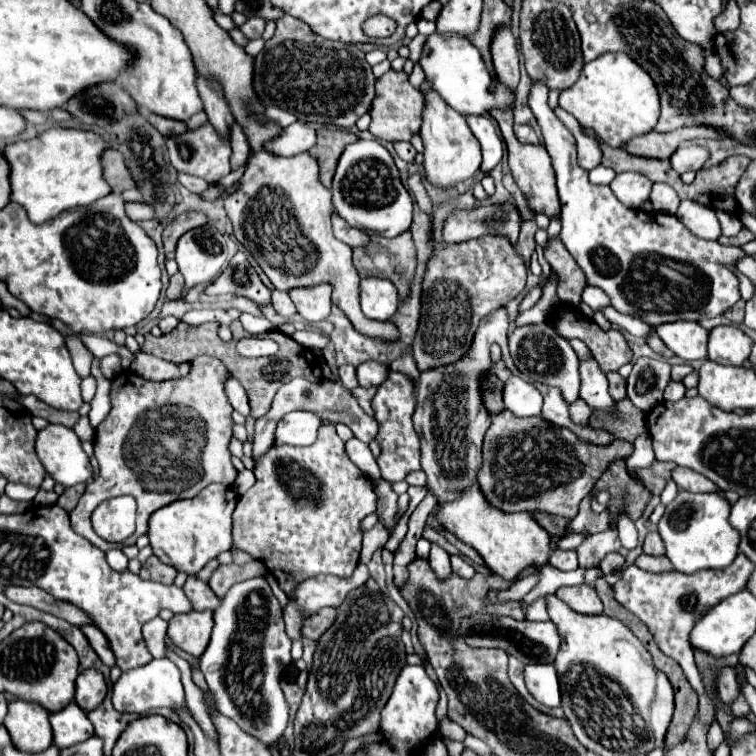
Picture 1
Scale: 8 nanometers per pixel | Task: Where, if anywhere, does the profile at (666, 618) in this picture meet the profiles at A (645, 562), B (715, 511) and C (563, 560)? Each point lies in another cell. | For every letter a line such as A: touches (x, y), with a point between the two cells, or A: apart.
A: touches (653, 571)
B: touches (708, 568)
C: apart

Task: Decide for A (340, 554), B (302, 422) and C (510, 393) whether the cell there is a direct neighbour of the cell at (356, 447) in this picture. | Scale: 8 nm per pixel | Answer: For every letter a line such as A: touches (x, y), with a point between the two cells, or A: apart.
A: touches (356, 464)
B: apart
C: apart

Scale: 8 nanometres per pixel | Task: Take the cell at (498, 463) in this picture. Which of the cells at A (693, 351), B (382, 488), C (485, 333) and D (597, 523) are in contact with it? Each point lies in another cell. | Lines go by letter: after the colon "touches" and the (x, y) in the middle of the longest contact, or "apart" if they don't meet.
A: apart
B: apart
C: touches (481, 450)
D: touches (579, 507)

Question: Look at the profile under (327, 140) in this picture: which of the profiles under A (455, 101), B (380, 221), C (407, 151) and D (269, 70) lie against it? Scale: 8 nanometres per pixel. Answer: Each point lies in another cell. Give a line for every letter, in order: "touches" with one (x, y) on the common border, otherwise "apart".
A: apart
B: touches (337, 160)
C: apart
D: touches (336, 126)

